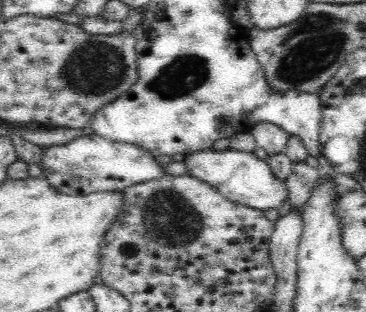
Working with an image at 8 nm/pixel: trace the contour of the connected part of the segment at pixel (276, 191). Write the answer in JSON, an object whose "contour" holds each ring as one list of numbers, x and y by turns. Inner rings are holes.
{"contour":[[202,149,194,153,184,154,182,160,186,173,210,184,216,188,226,199,241,203,254,209,266,211,278,207,286,197,288,190,285,182,281,182,272,174,265,160,259,159,253,152,236,151,235,149,215,150]]}

